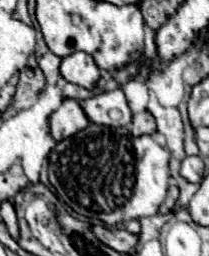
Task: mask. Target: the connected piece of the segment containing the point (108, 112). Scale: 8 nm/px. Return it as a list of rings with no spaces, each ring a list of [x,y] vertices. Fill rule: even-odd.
[[[123,90],[101,92],[89,100],[83,100],[81,106],[85,108],[89,120],[95,124],[105,124],[105,126],[131,124],[131,110],[127,106]]]

